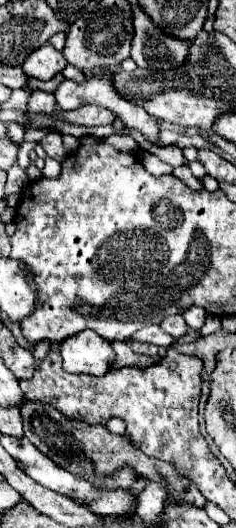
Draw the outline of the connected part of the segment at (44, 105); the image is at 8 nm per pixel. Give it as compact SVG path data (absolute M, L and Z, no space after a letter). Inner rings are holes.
M36 90L30 94L30 102L28 102L28 110L30 112L42 112L42 114L50 114L52 110L56 110L56 98L54 94Z

